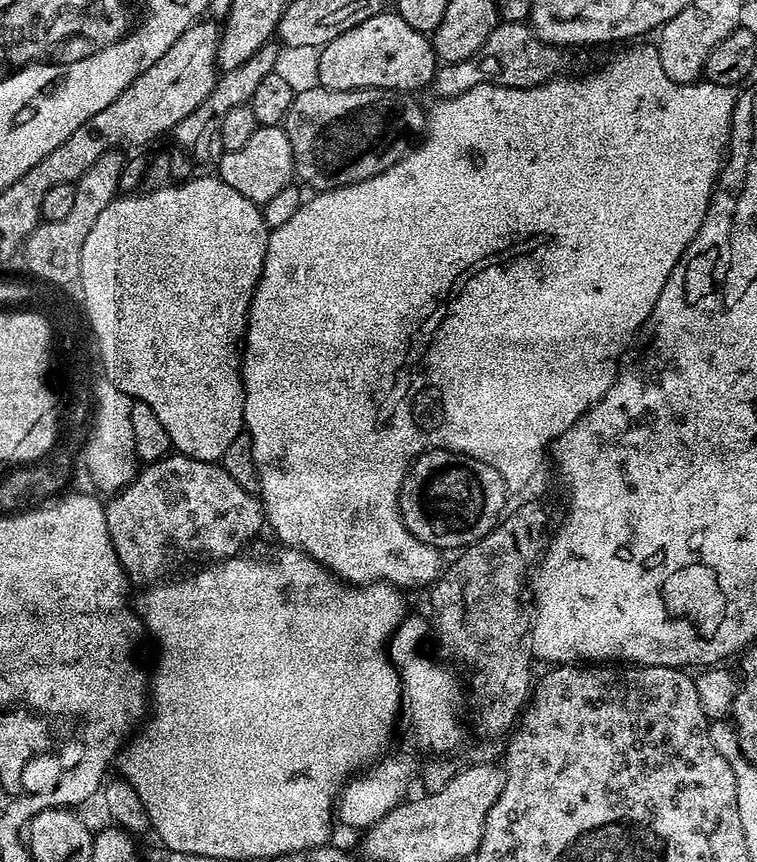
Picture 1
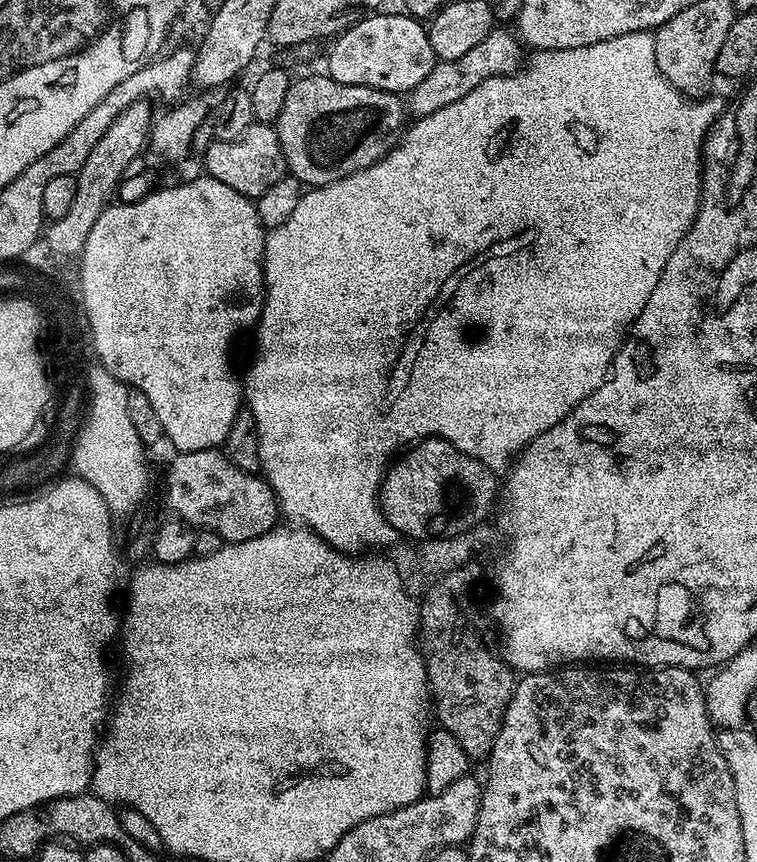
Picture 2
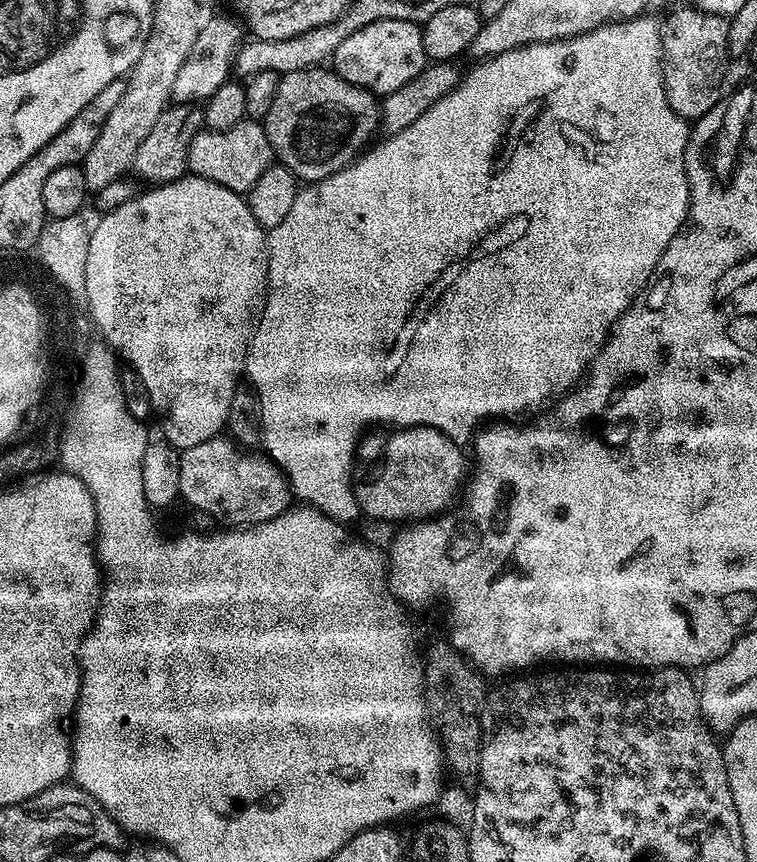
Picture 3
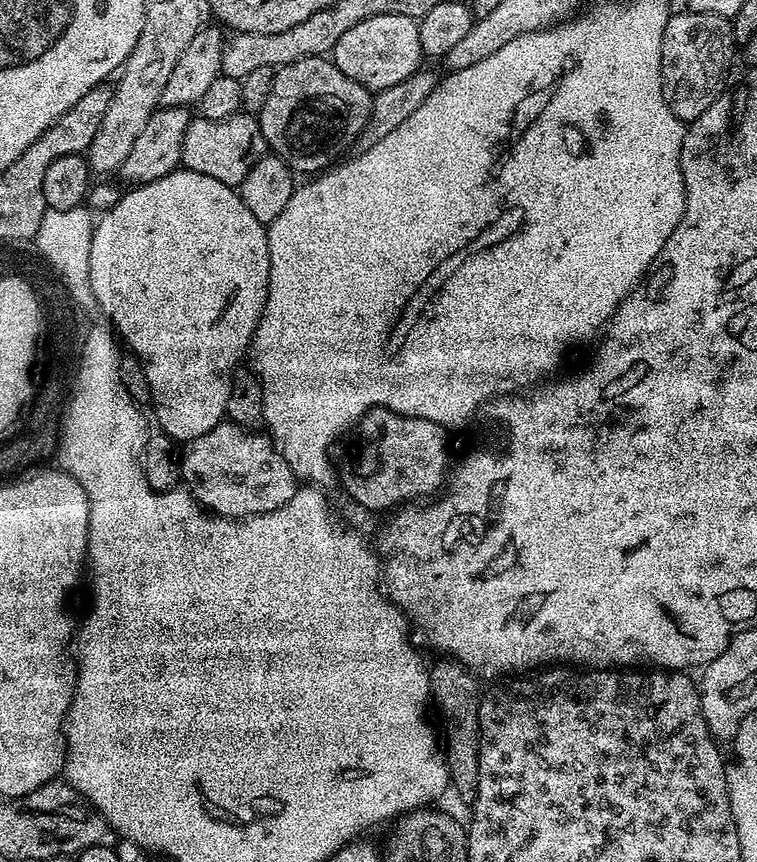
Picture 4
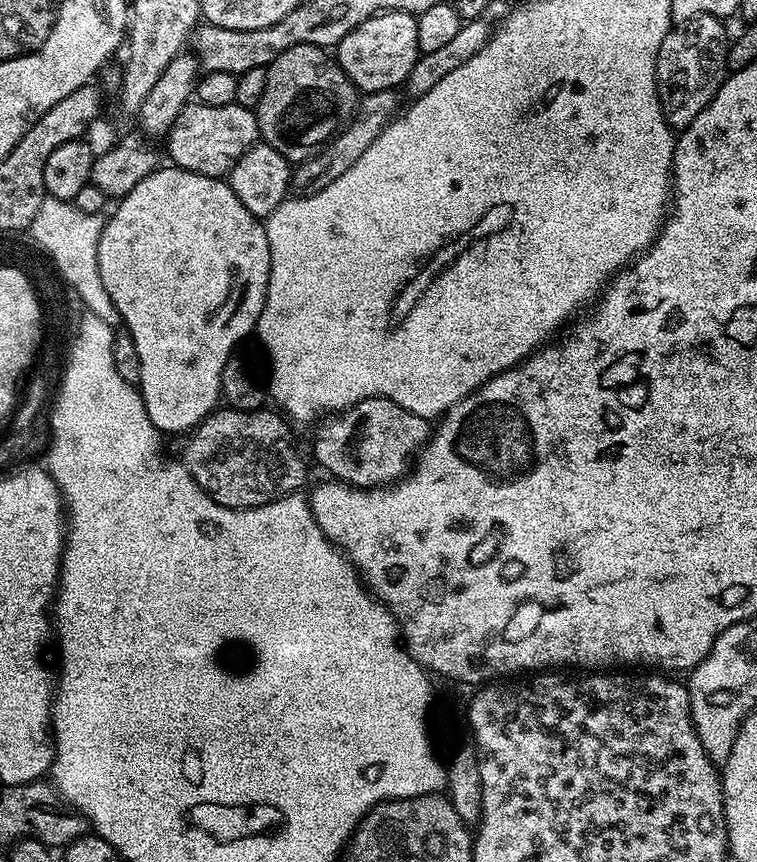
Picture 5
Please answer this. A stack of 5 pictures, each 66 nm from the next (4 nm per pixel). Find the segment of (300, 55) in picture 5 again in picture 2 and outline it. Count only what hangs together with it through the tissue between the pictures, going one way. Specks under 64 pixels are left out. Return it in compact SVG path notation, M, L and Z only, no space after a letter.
M321 74L293 79L274 127L287 171L301 185L323 188L381 160L401 135L404 116L406 104L397 93L350 86Z

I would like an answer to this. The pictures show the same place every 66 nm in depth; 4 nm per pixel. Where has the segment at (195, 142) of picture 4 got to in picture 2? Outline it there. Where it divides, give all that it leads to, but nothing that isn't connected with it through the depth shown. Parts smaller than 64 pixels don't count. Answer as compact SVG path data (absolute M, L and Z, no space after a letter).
M259 122L251 124L238 140L213 139L212 145L204 152L204 168L211 179L226 182L230 190L238 190L238 194L255 198L266 194L274 182L278 182L286 174L286 165L282 146L278 142L278 134L271 124Z

